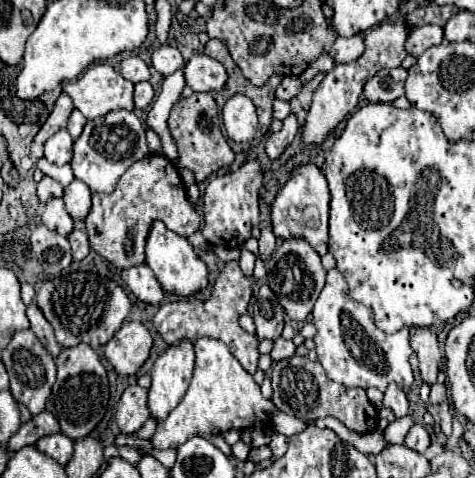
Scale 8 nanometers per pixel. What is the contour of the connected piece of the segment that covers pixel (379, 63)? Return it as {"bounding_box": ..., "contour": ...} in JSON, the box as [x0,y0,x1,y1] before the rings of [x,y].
{"bounding_box":[302,21,410,145],"contour":[[[384,21],[382,25],[370,29],[370,33],[364,37],[366,51],[360,59],[356,59],[352,63],[340,63],[332,71],[326,73],[326,77],[322,79],[322,83],[318,85],[318,89],[312,95],[312,103],[310,103],[306,121],[302,125],[302,141],[304,143],[308,143],[308,145],[324,143],[334,133],[334,129],[356,109],[358,99],[360,99],[362,89],[364,89],[364,83],[370,77],[374,77],[378,69],[400,67],[402,59],[408,55],[404,51],[404,41],[406,41],[408,33],[410,33],[410,29],[404,27],[402,23]]]}

